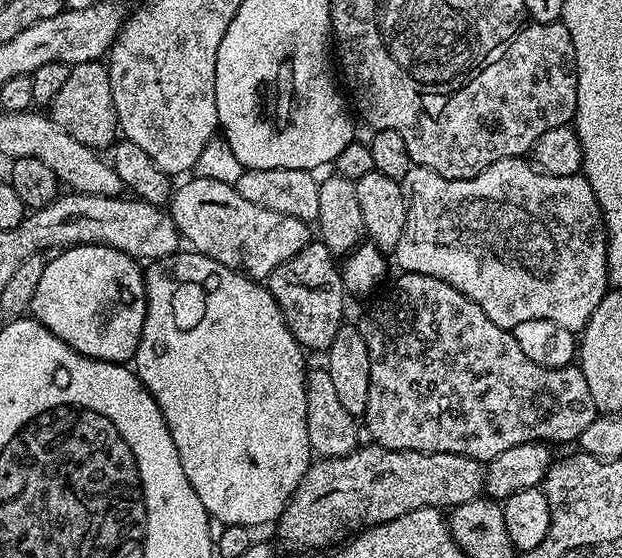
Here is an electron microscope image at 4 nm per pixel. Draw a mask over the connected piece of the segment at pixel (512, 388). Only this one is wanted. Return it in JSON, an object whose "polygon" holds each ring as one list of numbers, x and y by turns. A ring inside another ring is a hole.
{"polygon":[[416,272,398,273,399,277,395,280,395,285,380,298,379,304,375,304,363,316,363,321,358,321,358,328,365,338,365,346,369,346,369,402,365,406,361,420,365,425,365,432,367,432,374,443,380,444,382,448,389,450,405,450,406,452,448,452,449,454,461,454,468,456,480,462,486,462,497,458,501,454,505,454,505,450,510,450,512,446,518,444,533,444,536,442,550,442,552,445,563,444,566,440,571,442,578,441,581,430,585,430,585,426,589,426,589,422,593,422,596,418,595,403,593,402,593,394,589,394,589,385,585,382,585,374,578,368,578,366,568,366,566,368,546,368,545,366,537,366,537,362,533,362,533,358,529,358,525,354,525,350,521,350,521,346,517,346,514,335,508,329,497,326,497,322,489,322,489,314,485,314,485,310,481,310,481,306,477,306,469,298,465,298,465,294,461,294,457,290,453,290,453,286,449,286,445,282,441,282,441,278,433,278,429,274,417,274]]}

